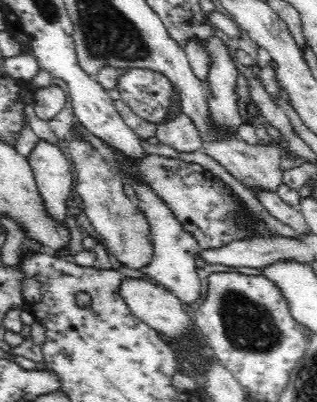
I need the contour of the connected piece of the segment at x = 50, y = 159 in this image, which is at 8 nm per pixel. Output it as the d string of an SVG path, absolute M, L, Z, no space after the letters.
M38 139L27 161L32 167L47 213L68 229L65 215L67 198L74 186L74 174L70 172L73 164L63 150L43 139Z

